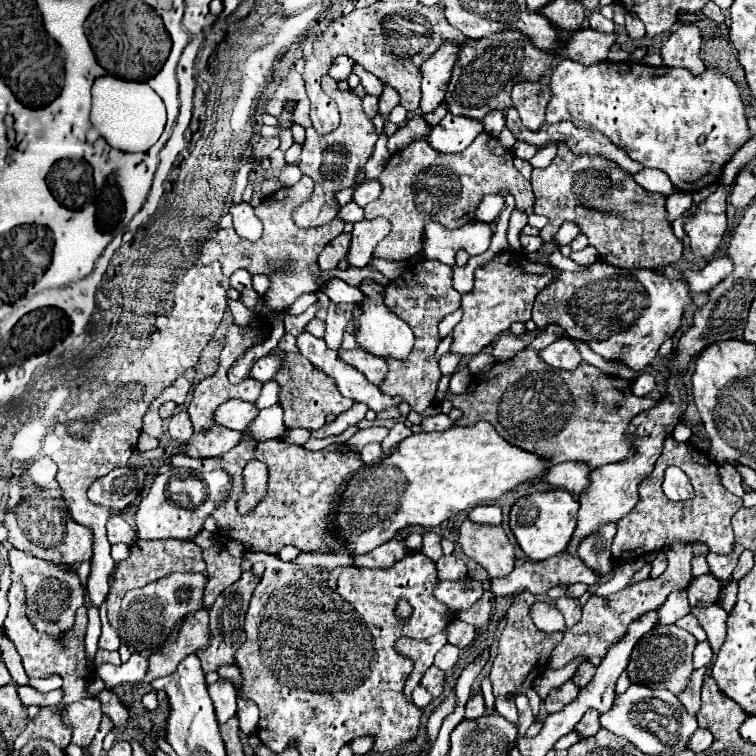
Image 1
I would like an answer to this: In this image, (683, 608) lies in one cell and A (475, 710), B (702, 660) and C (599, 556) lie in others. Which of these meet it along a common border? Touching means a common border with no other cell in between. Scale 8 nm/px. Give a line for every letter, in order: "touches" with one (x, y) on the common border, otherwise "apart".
A: apart
B: apart
C: apart

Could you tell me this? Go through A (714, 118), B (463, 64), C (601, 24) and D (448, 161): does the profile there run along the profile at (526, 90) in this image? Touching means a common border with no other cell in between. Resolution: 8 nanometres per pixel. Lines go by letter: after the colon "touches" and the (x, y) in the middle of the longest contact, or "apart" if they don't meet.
A: touches (547, 103)
B: touches (517, 83)
C: apart
D: apart

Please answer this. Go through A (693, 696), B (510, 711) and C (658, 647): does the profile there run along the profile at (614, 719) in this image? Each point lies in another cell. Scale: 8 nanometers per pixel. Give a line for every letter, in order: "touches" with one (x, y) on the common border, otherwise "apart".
A: touches (684, 707)
B: apart
C: touches (655, 688)

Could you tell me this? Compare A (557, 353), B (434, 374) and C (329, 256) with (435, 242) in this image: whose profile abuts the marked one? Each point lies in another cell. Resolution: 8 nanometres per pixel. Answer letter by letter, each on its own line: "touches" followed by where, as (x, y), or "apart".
A: apart
B: touches (439, 260)
C: apart

